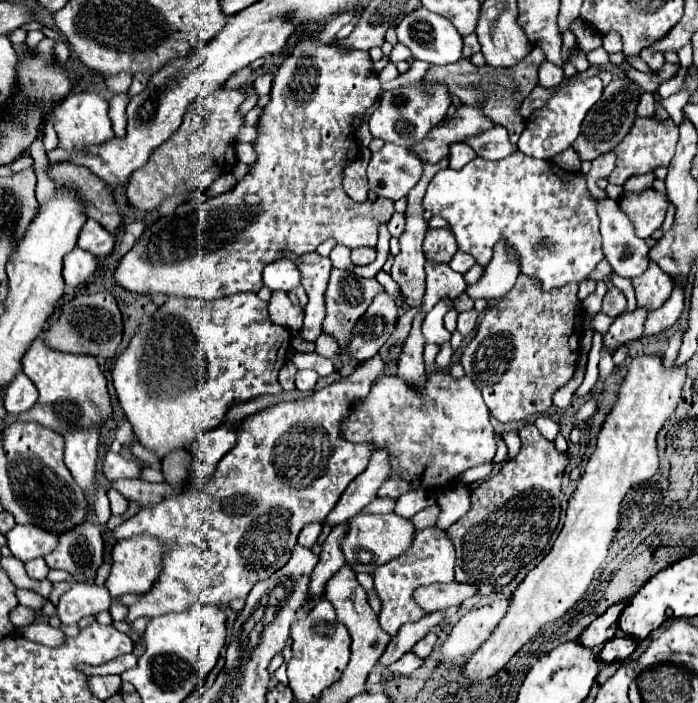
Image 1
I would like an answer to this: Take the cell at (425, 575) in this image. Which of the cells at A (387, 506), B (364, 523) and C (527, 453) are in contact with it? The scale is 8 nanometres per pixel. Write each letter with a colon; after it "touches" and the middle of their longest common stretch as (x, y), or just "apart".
A: apart
B: touches (395, 556)
C: touches (455, 552)

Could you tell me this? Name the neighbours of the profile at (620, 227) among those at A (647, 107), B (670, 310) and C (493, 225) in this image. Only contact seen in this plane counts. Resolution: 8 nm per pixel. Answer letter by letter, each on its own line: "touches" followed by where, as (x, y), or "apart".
A: apart
B: apart
C: touches (599, 228)

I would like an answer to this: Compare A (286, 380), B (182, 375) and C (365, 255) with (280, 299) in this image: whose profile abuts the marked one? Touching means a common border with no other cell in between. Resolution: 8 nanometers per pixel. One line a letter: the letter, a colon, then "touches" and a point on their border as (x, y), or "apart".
A: apart
B: touches (278, 323)
C: apart

